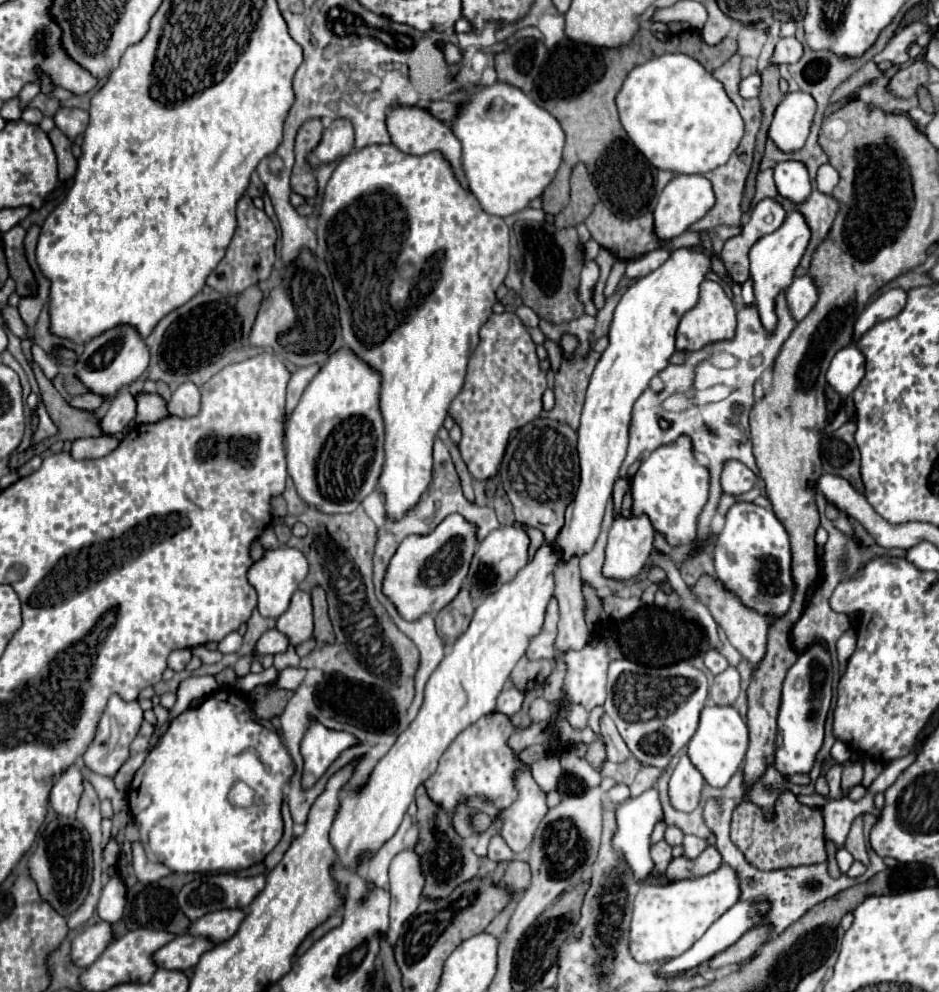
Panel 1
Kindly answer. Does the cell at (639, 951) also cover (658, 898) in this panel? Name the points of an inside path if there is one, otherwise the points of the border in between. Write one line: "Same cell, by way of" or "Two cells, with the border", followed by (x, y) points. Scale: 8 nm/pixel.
Same cell, by way of (652, 926)

